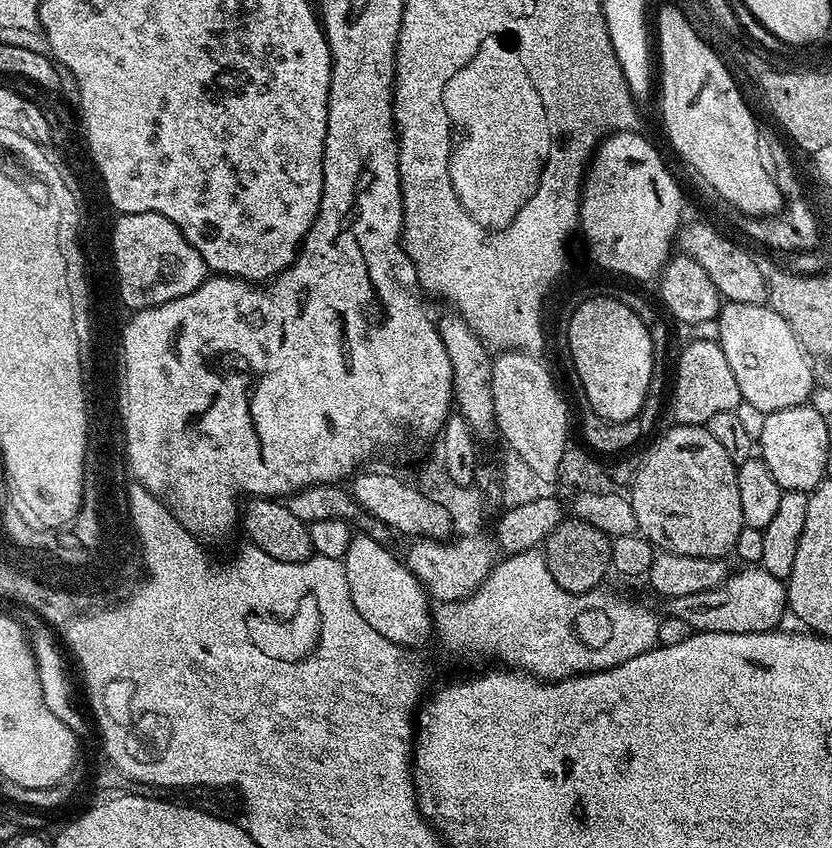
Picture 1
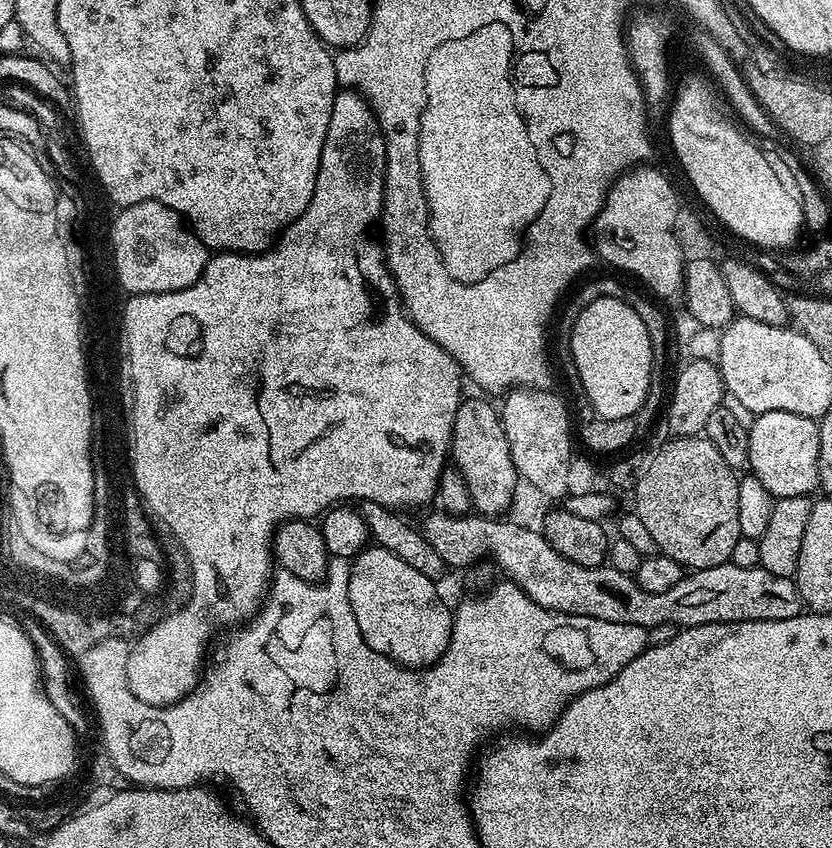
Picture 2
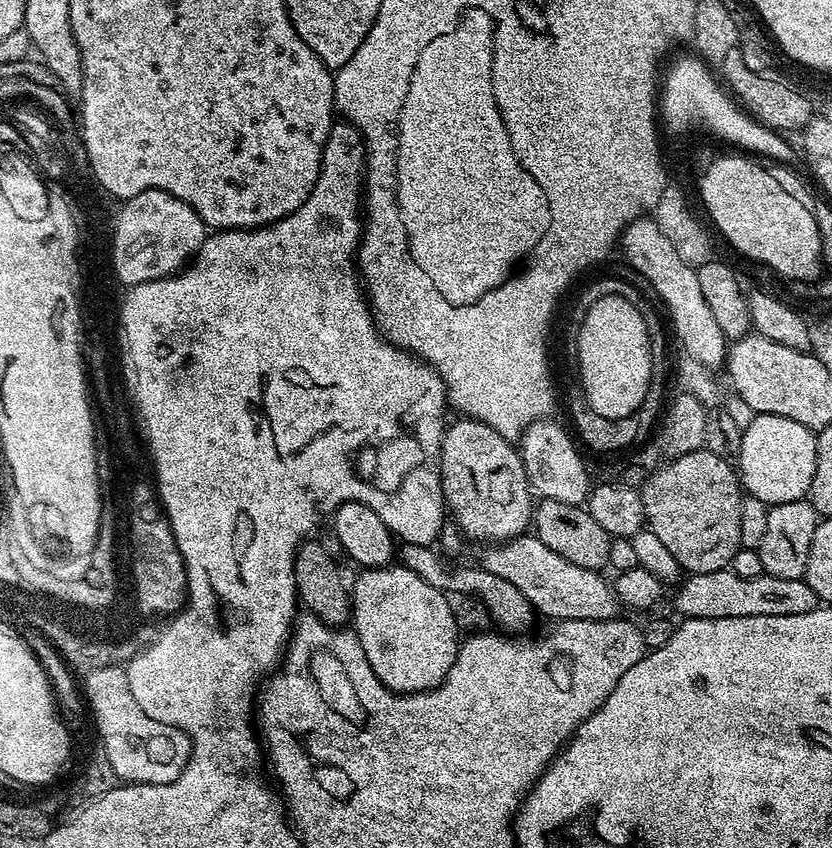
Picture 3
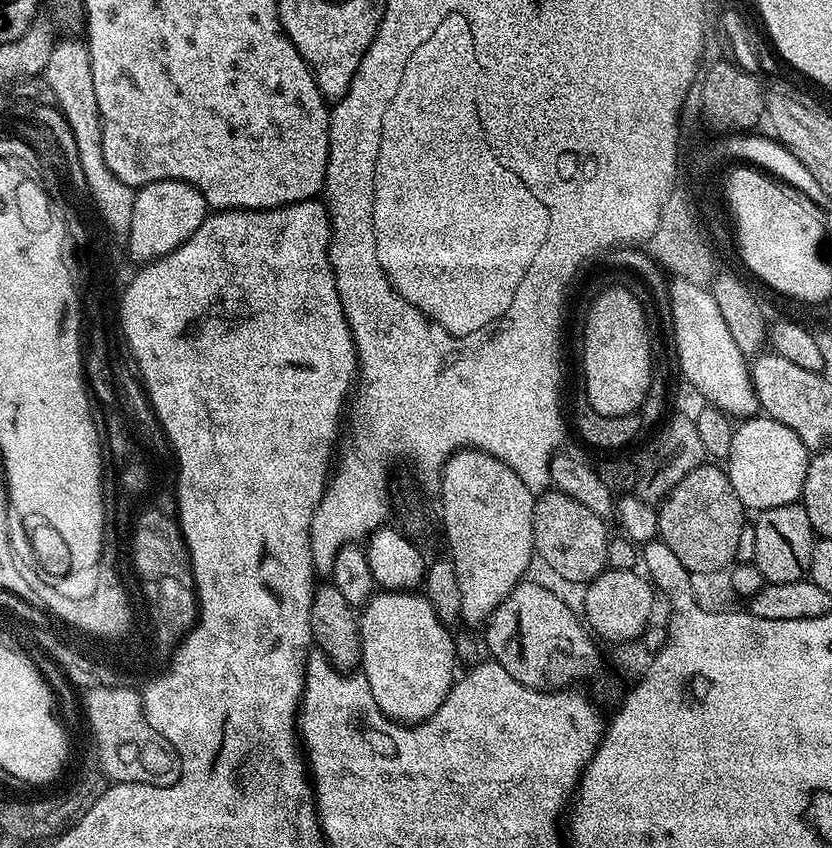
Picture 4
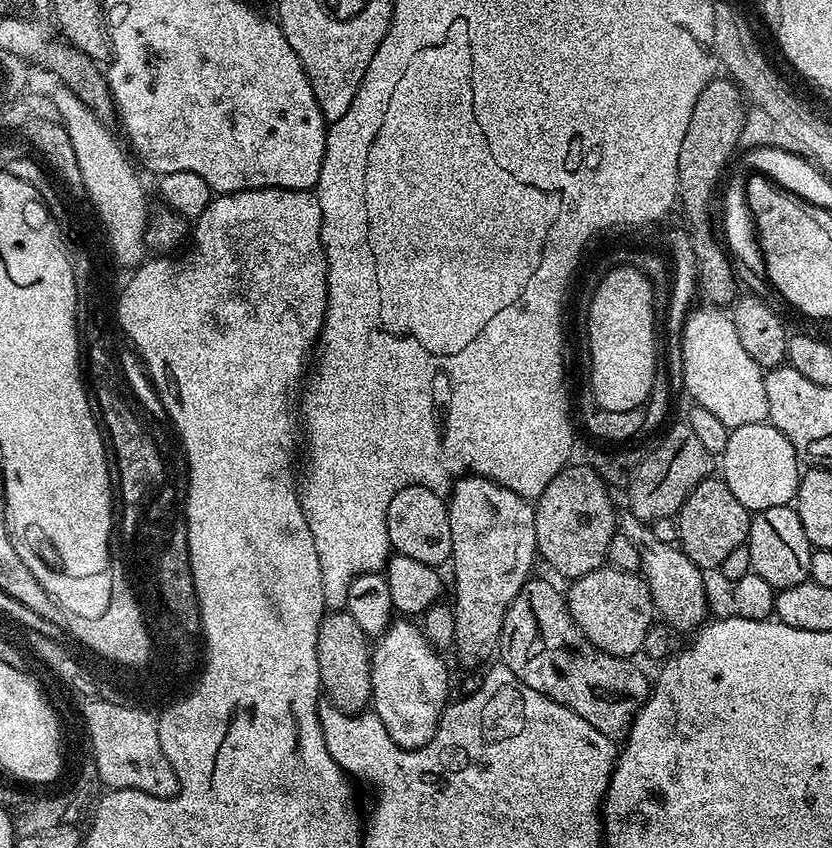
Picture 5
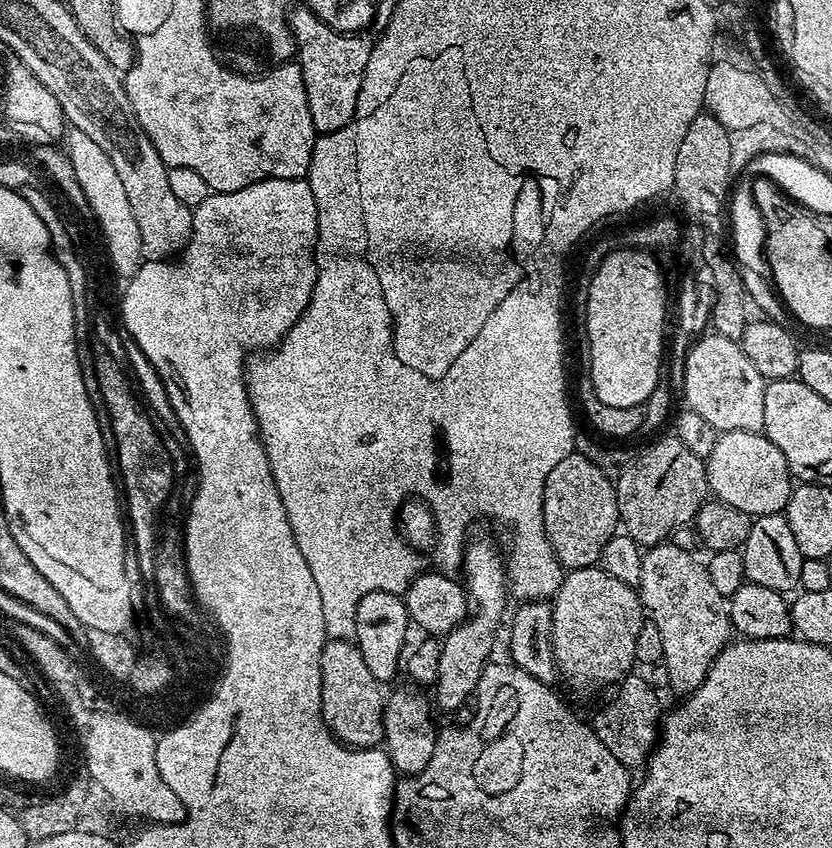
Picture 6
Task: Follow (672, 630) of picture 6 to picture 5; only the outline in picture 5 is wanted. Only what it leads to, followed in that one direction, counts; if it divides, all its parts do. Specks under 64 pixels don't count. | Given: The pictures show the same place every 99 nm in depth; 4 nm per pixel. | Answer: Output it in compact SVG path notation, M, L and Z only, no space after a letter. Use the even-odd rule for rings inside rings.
M624 510L619 513L618 528L621 535L628 538L640 552L640 572L648 581L652 606L659 619L677 633L695 633L709 619L708 592L704 589L705 573L697 564L690 562L690 558L686 558L676 544L658 542L658 538L652 536L651 527L645 521L636 519L632 512Z

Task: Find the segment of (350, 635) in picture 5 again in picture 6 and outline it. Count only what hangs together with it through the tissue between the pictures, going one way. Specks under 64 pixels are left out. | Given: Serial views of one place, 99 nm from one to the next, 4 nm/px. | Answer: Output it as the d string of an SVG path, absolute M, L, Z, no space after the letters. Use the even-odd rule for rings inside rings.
M329 639L322 650L322 706L320 713L339 743L353 749L375 748L385 743L382 684L370 674L365 659L351 639Z

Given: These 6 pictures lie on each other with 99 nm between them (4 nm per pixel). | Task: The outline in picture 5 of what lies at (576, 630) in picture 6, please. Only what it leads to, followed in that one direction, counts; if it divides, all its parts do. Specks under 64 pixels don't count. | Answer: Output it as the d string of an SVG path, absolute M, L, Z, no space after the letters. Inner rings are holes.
M605 566L579 576L569 588L572 588L566 592L569 612L589 643L610 655L627 658L635 657L635 652L643 649L646 630L654 623L652 595L643 575Z

